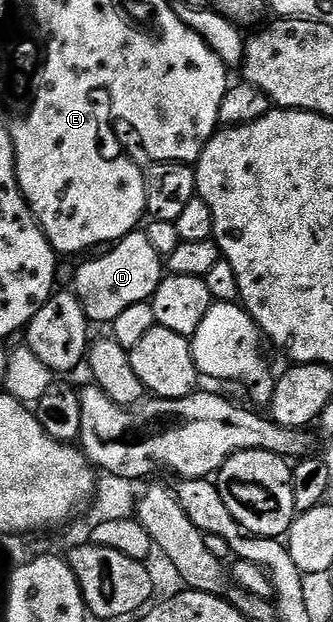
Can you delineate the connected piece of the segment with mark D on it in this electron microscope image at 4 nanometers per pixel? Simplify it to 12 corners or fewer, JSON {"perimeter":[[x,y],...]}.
{"perimeter":[[145,232],[76,268],[92,323],[151,301],[165,262]]}

